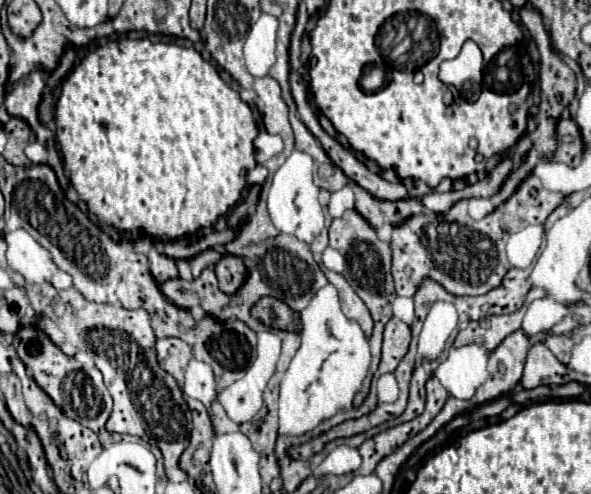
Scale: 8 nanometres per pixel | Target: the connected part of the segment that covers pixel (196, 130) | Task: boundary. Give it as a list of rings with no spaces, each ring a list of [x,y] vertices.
[[[119,39],[109,41],[103,47],[91,51],[61,83],[61,95],[57,99],[55,109],[55,123],[57,123],[57,143],[63,155],[63,165],[69,169],[69,181],[77,191],[79,199],[87,205],[87,209],[99,219],[103,225],[111,225],[123,233],[145,233],[151,237],[167,237],[175,241],[185,235],[195,235],[201,229],[213,227],[213,223],[227,215],[227,211],[241,201],[241,193],[247,187],[245,173],[255,169],[255,137],[259,129],[255,125],[253,113],[247,103],[241,101],[239,93],[235,93],[217,73],[217,69],[207,63],[193,47],[181,47],[177,43],[151,43],[145,39]]]

